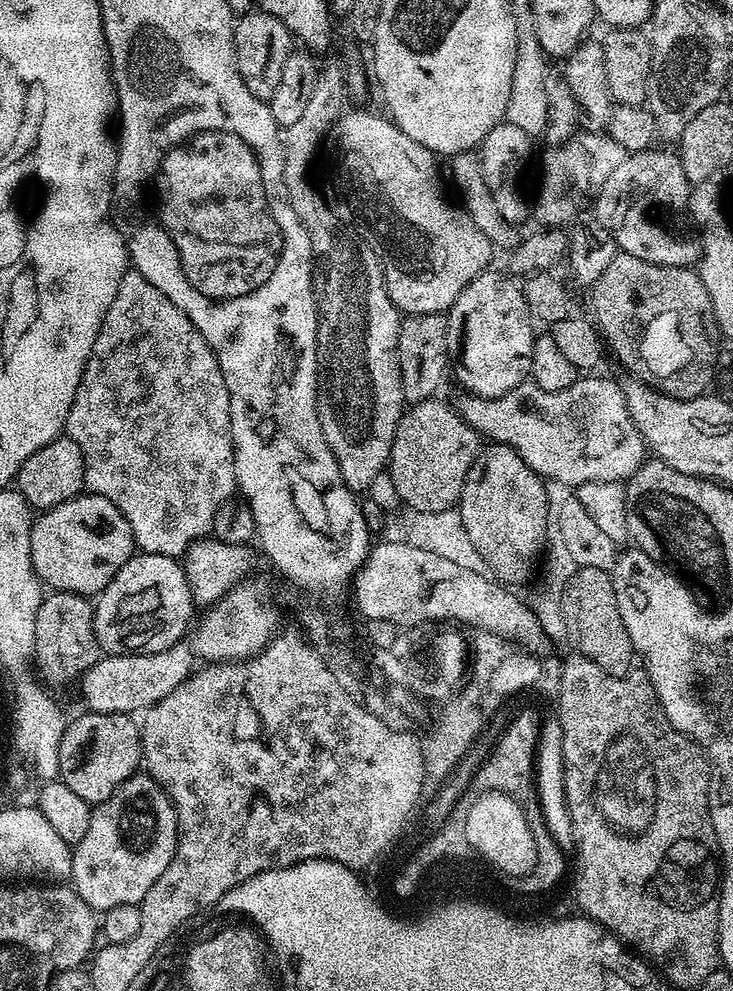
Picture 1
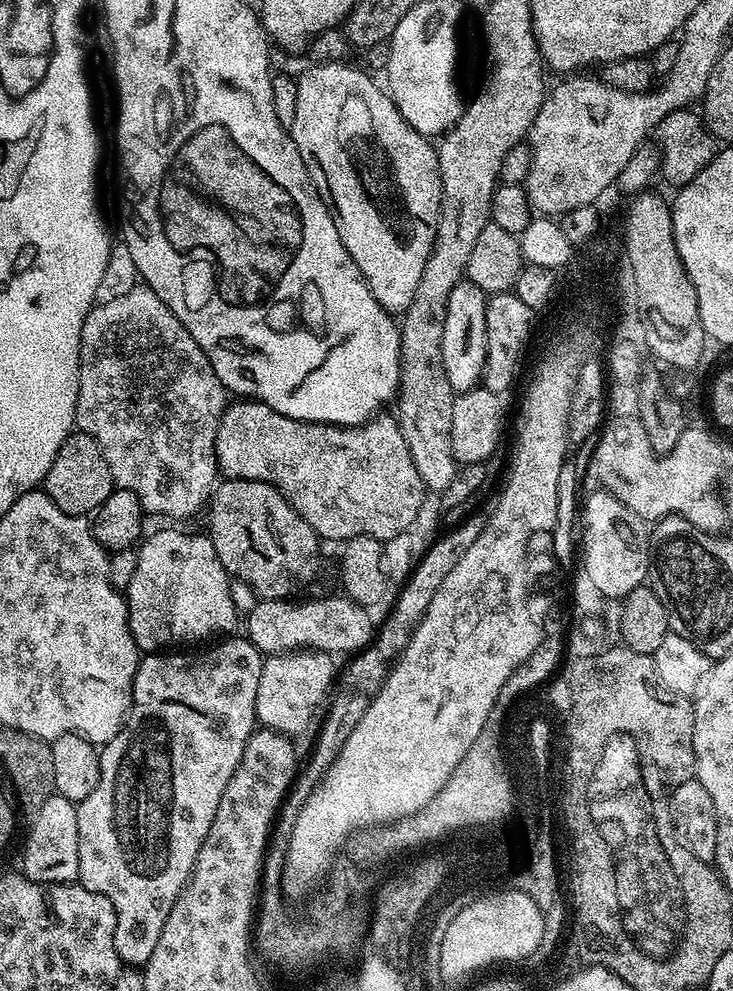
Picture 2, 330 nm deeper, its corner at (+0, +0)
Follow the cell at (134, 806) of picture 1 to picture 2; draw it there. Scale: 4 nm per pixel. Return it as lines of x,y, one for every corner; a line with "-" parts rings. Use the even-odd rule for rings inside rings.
241,638
241,640
224,640
224,641
223,641
223,640
224,640
224,639
221,639
221,640
220,640
220,641
219,641
219,642
216,642
216,643
220,643
220,642
221,642
221,644
216,644
216,645
214,645
214,646
213,646
213,648
208,648
208,649
206,649
206,650
205,650
205,652
196,652
196,653
194,653
194,654
193,654
193,656
168,656
168,655
172,655
172,654
148,654
148,655
145,655
145,656
144,656
144,657
143,657
143,659
141,659
141,662
140,662
140,665
139,665
139,666
138,666
138,670
137,670
137,671
136,671
136,673
135,673
135,674
134,674
134,682
133,682
133,683
132,683
132,705
131,705
131,706
129,706
129,707
128,707
128,714
127,714
127,716
125,716
125,718
124,718
124,724
123,724
123,726
121,726
121,727
120,727
120,732
119,732
119,733
118,733
118,734
117,734
117,735
116,735
116,737
115,737
115,738
113,738
113,740
112,740
112,741
110,741
110,742
109,742
109,743
108,743
108,744
106,744
106,745
103,745
103,748
102,748
102,751
101,751
101,752
100,752
100,777
99,777
99,778
98,778
98,786
94,786
94,790
93,790
93,791
92,791
92,792
91,792
91,793
90,793
90,798
86,798
86,799
85,799
85,800
82,800
82,801
79,801
79,804
78,804
78,807
77,807
77,810
76,810
76,813
77,813
77,814
78,814
78,870
79,870
79,871
80,871
80,875
79,875
79,877
78,877
78,882
79,882
79,883
80,883
80,885
82,885
82,887
84,887
84,888
85,888
85,889
86,889
86,890
94,890
94,894
102,894
102,898
110,898
110,906
114,906
114,914
115,914
115,915
116,915
116,925
115,925
115,926
114,926
114,950
118,950
118,958
119,958
119,959
120,959
120,963
121,963
121,965
124,965
124,966
143,966
143,964
145,964
145,963
146,963
146,962
147,962
147,961
148,961
148,959
149,959
149,958
150,958
150,954
154,954
154,946
158,946
158,934
162,934
162,926
166,926
166,918
167,918
167,917
168,917
168,915
169,915
169,914
170,914
170,910
171,910
171,909
172,909
172,907
173,907
173,906
174,906
174,902
175,902
175,901
176,901
176,900
177,900
177,899
178,899
178,898
179,898
179,896
180,896
180,891
182,891
182,889
184,889
184,888
185,888
185,887
186,887
186,885
187,885
187,884
188,884
188,879
189,879
189,878
191,878
191,876
192,876
192,867
193,867
193,866
194,866
194,862
195,862
195,861
196,861
196,859
197,859
197,858
198,858
198,850
199,850
199,849
200,849
200,847
201,847
201,846
202,846
202,842
203,842
203,841
204,841
204,839
205,839
205,838
206,838
206,834
207,834
207,833
208,833
208,831
209,831
209,830
210,830
210,822
212,822
212,821
213,821
213,820
214,820
214,814
215,814
215,813
216,813
216,811
217,811
217,810
218,810
218,802
219,802
219,801
220,801
220,799
221,799
221,798
222,798
222,794
223,794
223,793
224,793
224,788
225,788
225,787
226,787
226,785
227,785
227,784
228,784
228,783
229,783
229,782
230,782
230,778
231,778
231,777
232,777
232,775
233,775
233,774
234,774
234,770
235,770
235,769
236,769
236,768
237,768
237,766
238,766
238,765
240,765
240,759
241,759
241,758
242,758
242,754
243,754
243,753
244,753
244,747
245,747
245,746
246,746
246,742
247,742
247,741
248,741
248,739
249,739
249,737
251,737
251,736
252,736
252,733
253,733
253,731
254,731
254,729
255,729
255,728
256,728
256,727
257,727
257,724
258,724
258,721
257,721
257,719
256,719
256,695
257,695
257,694
258,694
258,682
259,682
259,681
260,681
260,671
261,671
261,670
262,670
262,666
263,666
263,665
264,665
264,660
263,660
263,659
262,659
262,653
261,653
261,651
260,651
260,650
259,650
259,649
257,649
257,648
256,648
256,647
255,647
255,645
253,645
253,644
252,644
252,643
251,643
251,641
250,641
250,640
249,640
249,639
247,639
247,638

